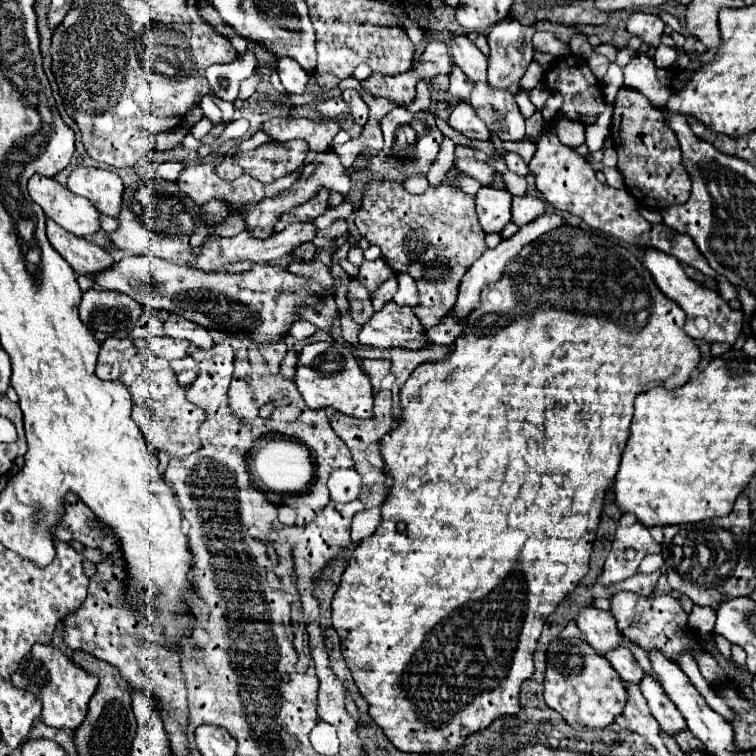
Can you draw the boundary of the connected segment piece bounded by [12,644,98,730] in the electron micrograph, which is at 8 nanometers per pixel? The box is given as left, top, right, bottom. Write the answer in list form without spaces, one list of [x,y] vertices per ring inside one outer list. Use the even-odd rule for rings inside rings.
[[[34,644],[30,654],[22,660],[18,672],[12,676],[12,682],[22,688],[28,690],[32,694],[36,694],[42,700],[42,722],[52,726],[52,728],[68,728],[68,730],[76,730],[86,712],[88,712],[88,700],[92,698],[96,686],[98,686],[98,678],[88,674],[86,670],[82,670],[80,666],[72,664],[72,660],[56,646],[44,646],[44,644]]]

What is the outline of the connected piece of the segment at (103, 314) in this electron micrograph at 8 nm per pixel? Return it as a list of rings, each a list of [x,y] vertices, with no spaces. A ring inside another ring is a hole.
[[[88,290],[80,302],[80,320],[98,342],[106,338],[130,336],[134,324],[144,314],[142,306],[130,296],[108,290]]]

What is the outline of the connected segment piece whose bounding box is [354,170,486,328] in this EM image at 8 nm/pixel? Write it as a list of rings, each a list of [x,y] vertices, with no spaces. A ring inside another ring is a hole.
[[[450,170],[442,186],[428,188],[420,196],[408,194],[400,182],[374,180],[366,186],[362,208],[354,220],[360,236],[380,246],[382,258],[394,272],[406,272],[416,280],[422,304],[414,308],[414,314],[424,328],[432,328],[454,308],[462,276],[486,250],[486,234],[474,212],[474,196],[450,186],[448,180],[454,174],[462,176],[458,170]]]

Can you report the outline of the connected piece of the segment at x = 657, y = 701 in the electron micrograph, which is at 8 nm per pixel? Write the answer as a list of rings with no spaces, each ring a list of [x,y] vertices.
[[[644,676],[640,690],[642,690],[644,698],[648,700],[648,706],[664,734],[676,736],[678,732],[686,730],[686,720],[682,718],[678,708],[672,704],[672,700],[668,700],[668,696],[664,694],[664,690],[658,682],[654,682],[650,676]]]

